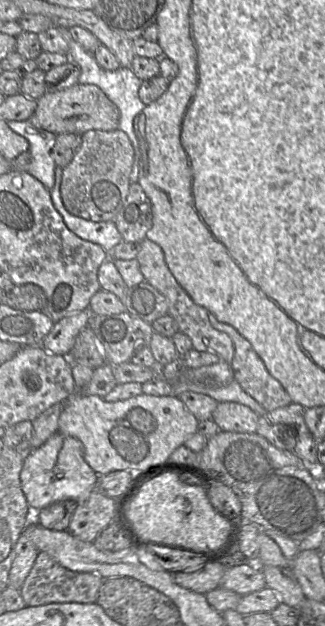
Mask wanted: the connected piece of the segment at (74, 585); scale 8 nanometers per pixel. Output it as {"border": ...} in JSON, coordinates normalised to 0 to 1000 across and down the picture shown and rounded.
{"border":[[[120,882],[105,903],[62,939],[80,968],[157,963],[295,963],[320,925],[283,915],[228,914],[188,904],[148,883]]]}

